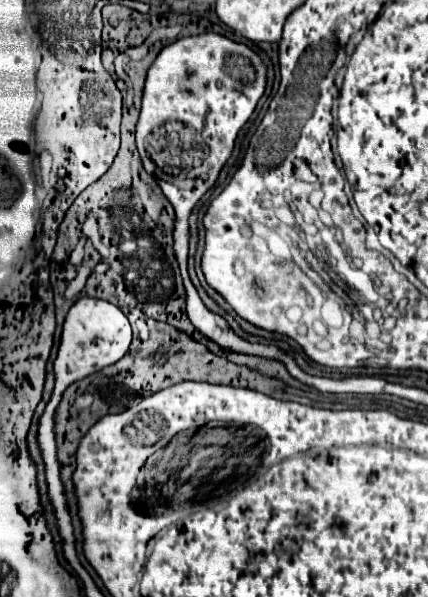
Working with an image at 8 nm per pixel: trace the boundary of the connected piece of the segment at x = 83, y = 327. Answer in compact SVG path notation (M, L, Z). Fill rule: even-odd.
M80 298L68 312L66 322L64 322L64 330L62 330L62 342L60 342L60 350L54 362L54 372L56 372L56 386L54 386L54 394L52 400L48 402L44 416L40 420L40 426L52 426L54 416L56 416L56 408L62 400L64 390L76 382L76 380L84 380L90 374L96 374L98 370L116 364L128 350L132 342L132 328L128 318L124 316L124 312L106 302L106 300L96 300L96 298Z

